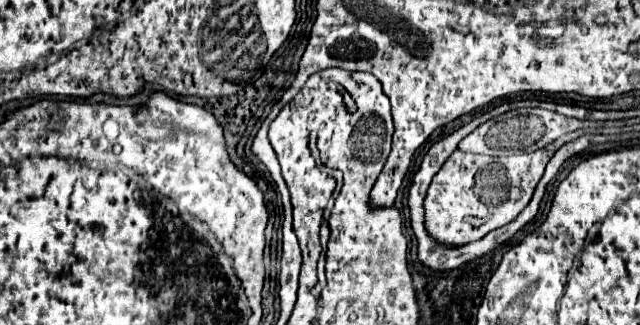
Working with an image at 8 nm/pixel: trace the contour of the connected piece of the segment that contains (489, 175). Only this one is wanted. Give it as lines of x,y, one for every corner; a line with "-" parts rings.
562,136
550,146
530,154
512,154
502,158
454,150
428,188
428,196
424,200
426,228
440,244
460,246
512,222
530,202
552,154
568,142
568,138
570,136

